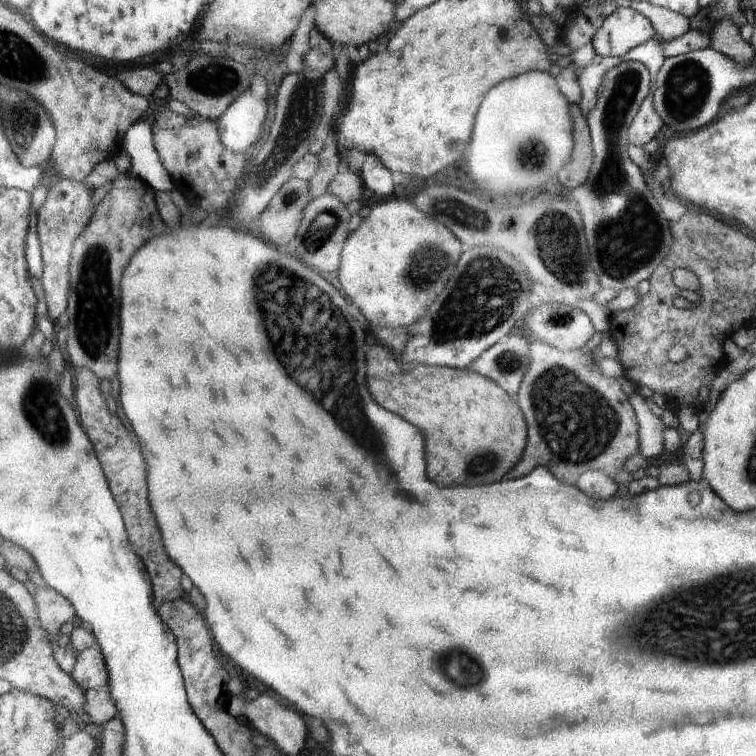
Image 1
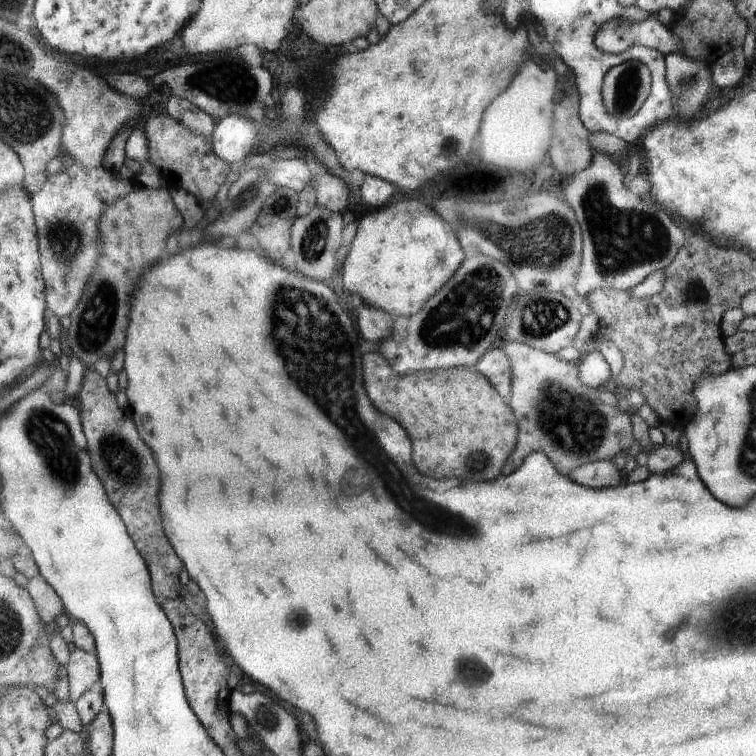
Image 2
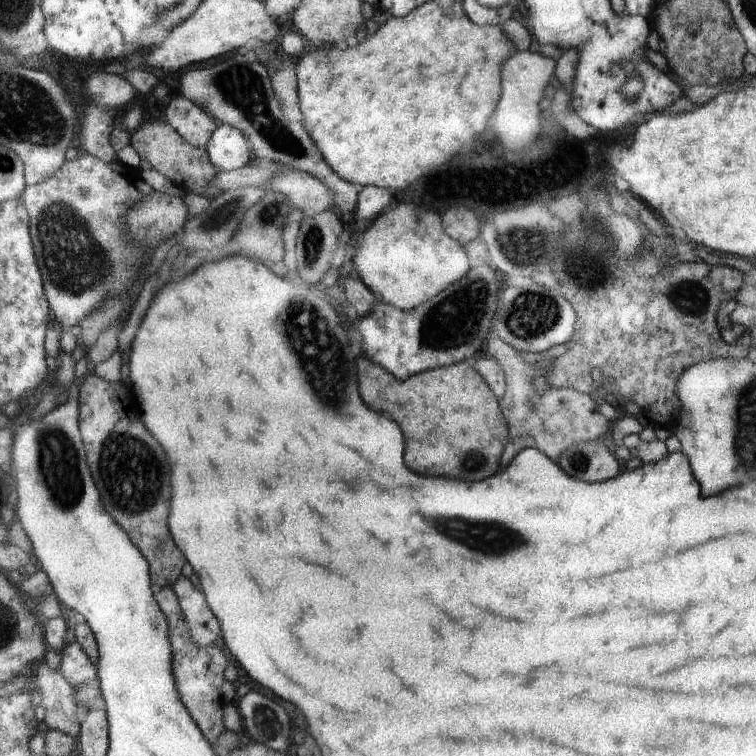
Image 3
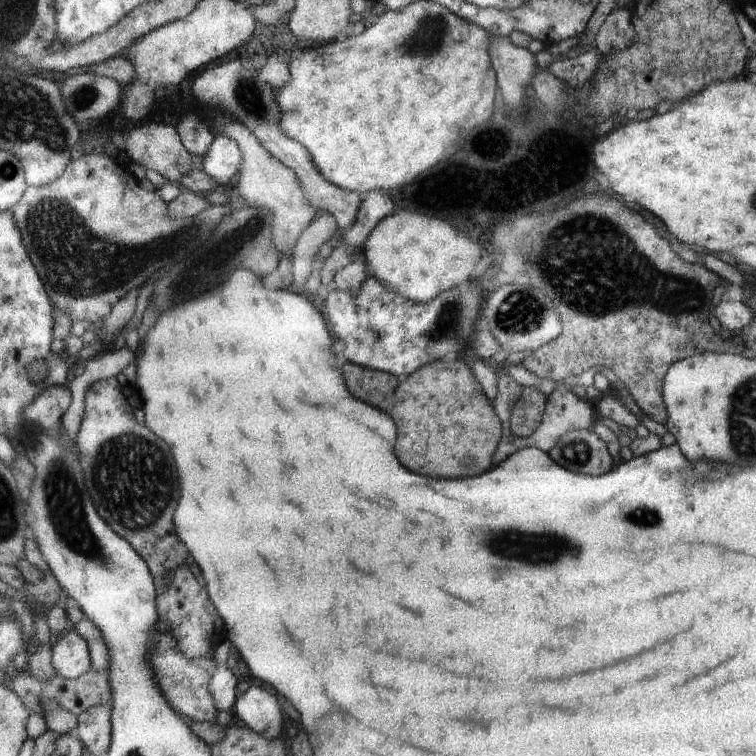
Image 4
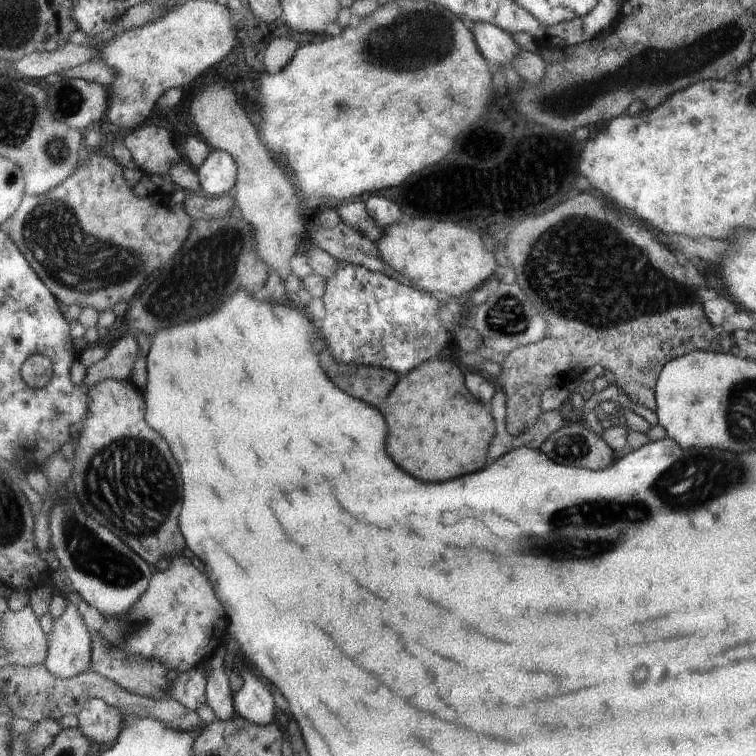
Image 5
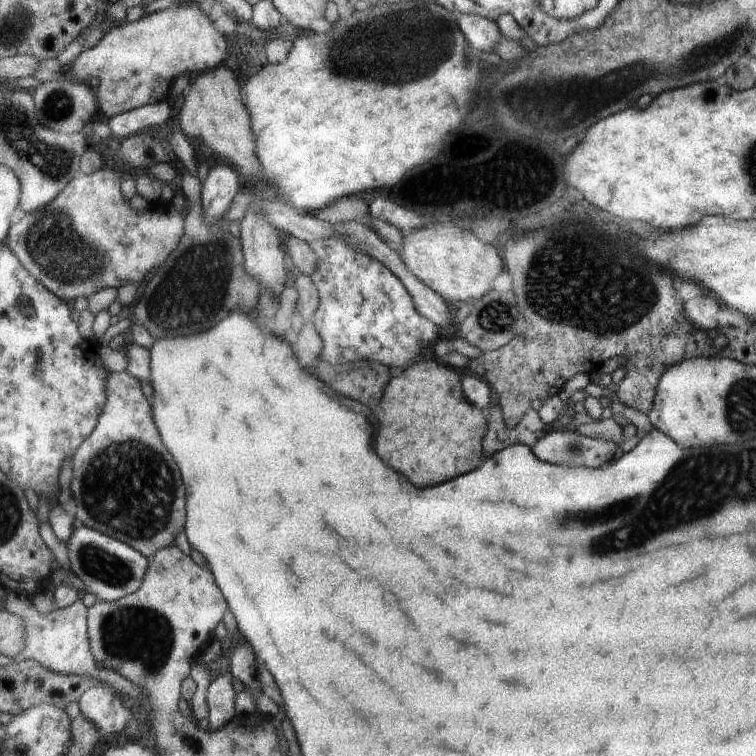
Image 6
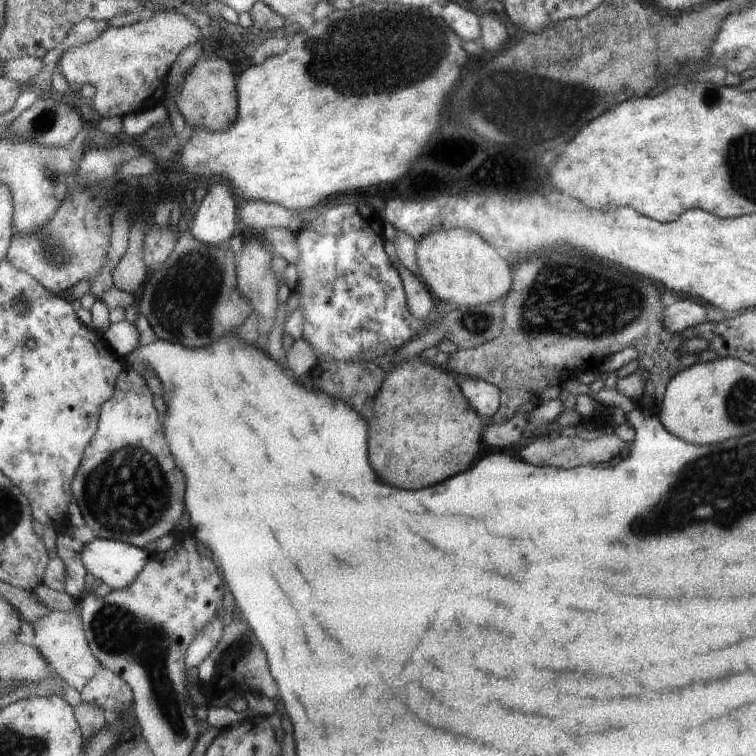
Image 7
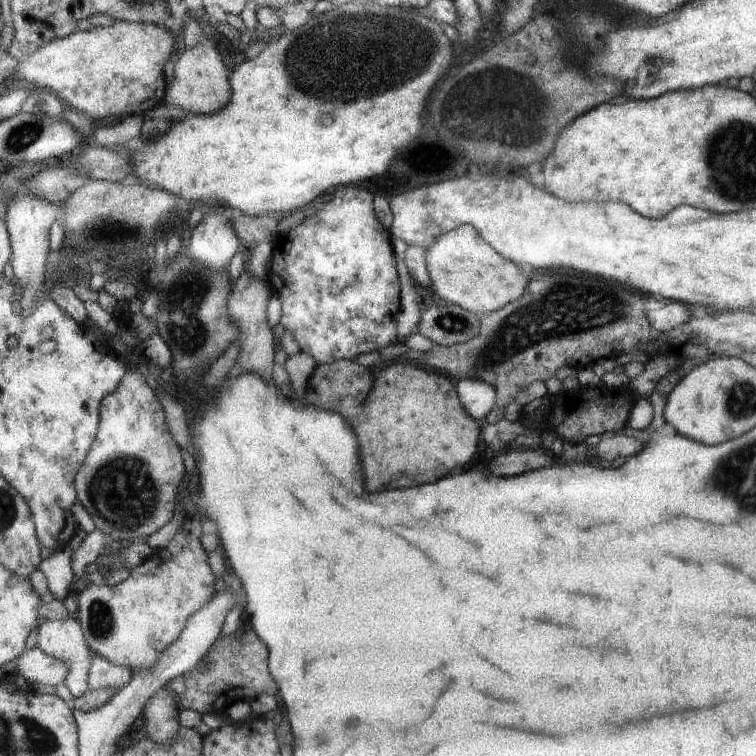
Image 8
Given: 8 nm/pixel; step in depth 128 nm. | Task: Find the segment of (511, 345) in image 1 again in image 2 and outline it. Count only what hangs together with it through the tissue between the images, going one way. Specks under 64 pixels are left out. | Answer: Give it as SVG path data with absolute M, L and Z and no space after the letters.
M500 343L499 346L493 347L493 350L488 350L475 368L497 387L508 403L511 402L514 389L512 360Z

